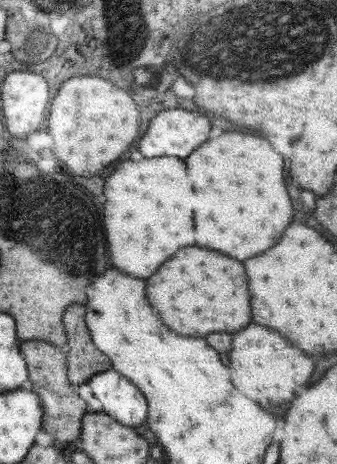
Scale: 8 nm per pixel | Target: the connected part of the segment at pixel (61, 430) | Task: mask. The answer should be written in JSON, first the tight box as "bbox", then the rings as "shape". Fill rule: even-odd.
{"bbox":[19,340,87,442],"shape":[[[36,340],[19,341],[19,349],[26,363],[28,380],[31,382],[30,390],[41,404],[41,429],[59,442],[73,442],[75,438],[79,438],[81,419],[87,411],[85,401],[79,398],[68,382],[65,349]]]}

